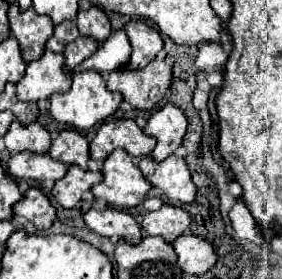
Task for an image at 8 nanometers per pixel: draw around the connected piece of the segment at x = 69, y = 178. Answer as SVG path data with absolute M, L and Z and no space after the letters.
M71 165L67 169L67 175L53 185L51 195L61 207L71 209L71 207L75 207L79 203L81 195L99 181L101 181L100 172L83 171L81 167Z

